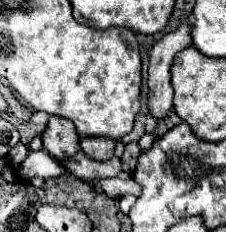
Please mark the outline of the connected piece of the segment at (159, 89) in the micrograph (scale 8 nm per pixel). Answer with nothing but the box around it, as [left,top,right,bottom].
[148,21,192,119]

